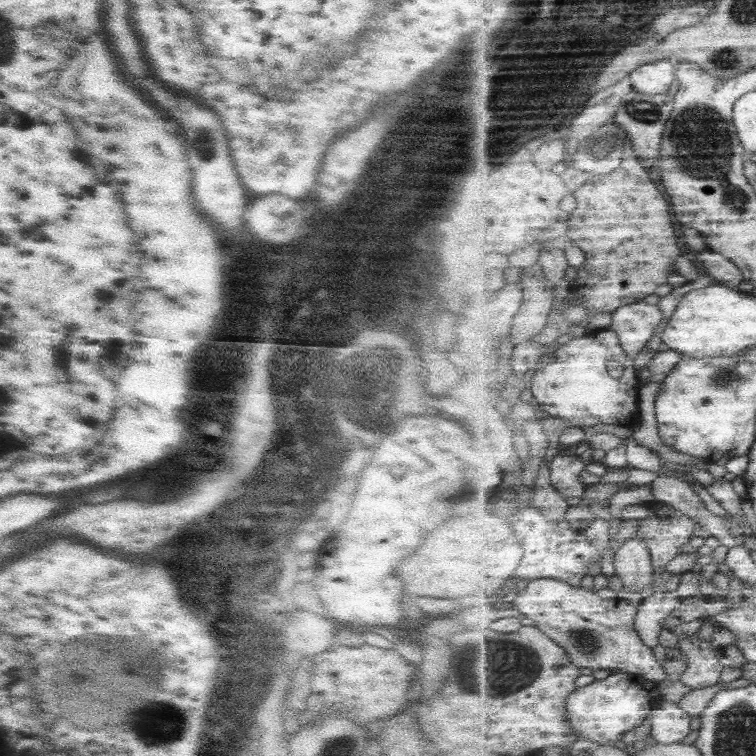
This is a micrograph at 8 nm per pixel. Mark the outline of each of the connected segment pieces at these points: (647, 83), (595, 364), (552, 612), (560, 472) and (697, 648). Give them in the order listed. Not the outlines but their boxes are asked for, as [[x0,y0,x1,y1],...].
[[632,61,676,94],[531,328,641,428],[512,579,668,684],[552,449,589,498],[680,633,724,688]]

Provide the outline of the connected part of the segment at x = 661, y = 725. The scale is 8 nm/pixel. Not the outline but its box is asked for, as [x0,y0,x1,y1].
[652,700,692,744]

